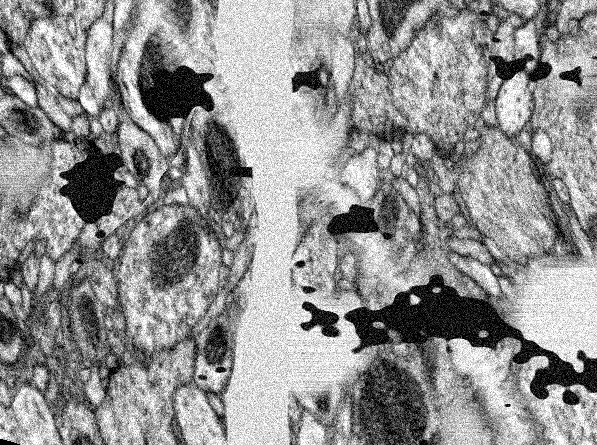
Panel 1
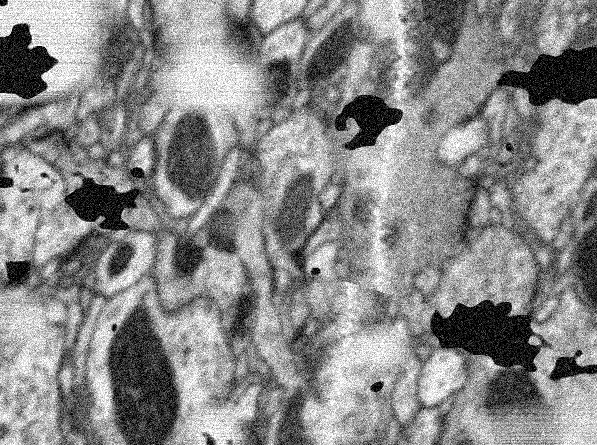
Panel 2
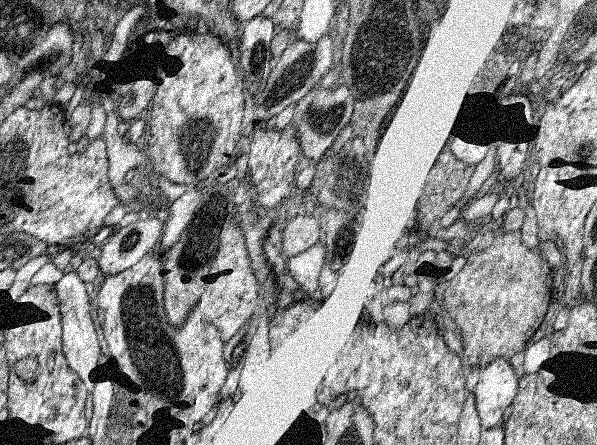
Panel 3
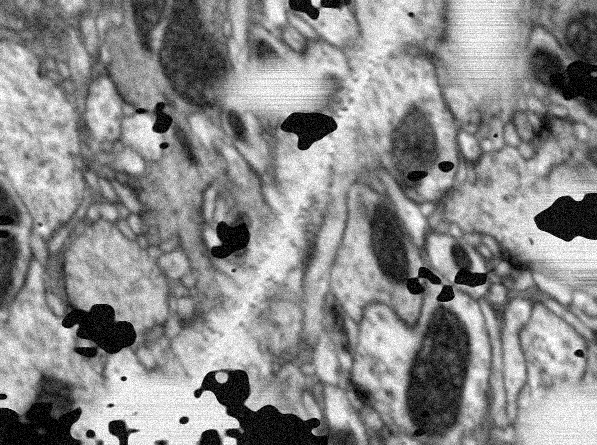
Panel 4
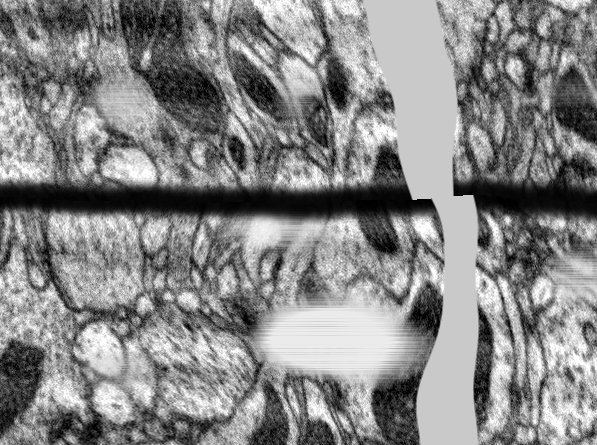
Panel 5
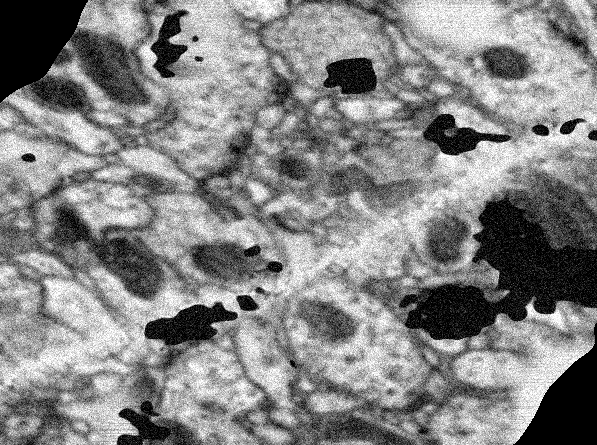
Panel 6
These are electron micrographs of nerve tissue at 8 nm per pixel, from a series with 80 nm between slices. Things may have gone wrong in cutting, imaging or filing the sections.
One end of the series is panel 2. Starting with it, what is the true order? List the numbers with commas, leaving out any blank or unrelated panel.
2, 5, 4, 1, 3, 6

